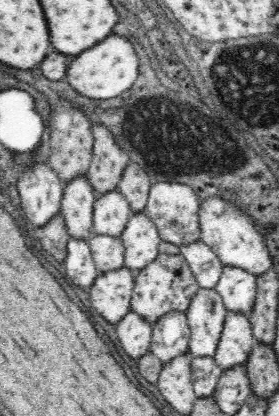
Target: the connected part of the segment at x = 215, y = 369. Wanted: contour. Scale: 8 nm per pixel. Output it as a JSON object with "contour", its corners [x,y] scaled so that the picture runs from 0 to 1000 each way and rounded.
{"contour":[[[692,858],[681,887],[706,957],[756,957],[796,899],[796,882],[778,877],[767,858]]]}

